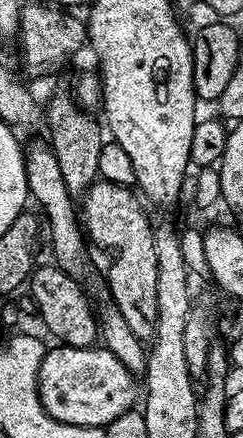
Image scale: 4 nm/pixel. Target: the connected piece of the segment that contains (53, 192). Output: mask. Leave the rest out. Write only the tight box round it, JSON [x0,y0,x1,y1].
[24,145,148,375]

